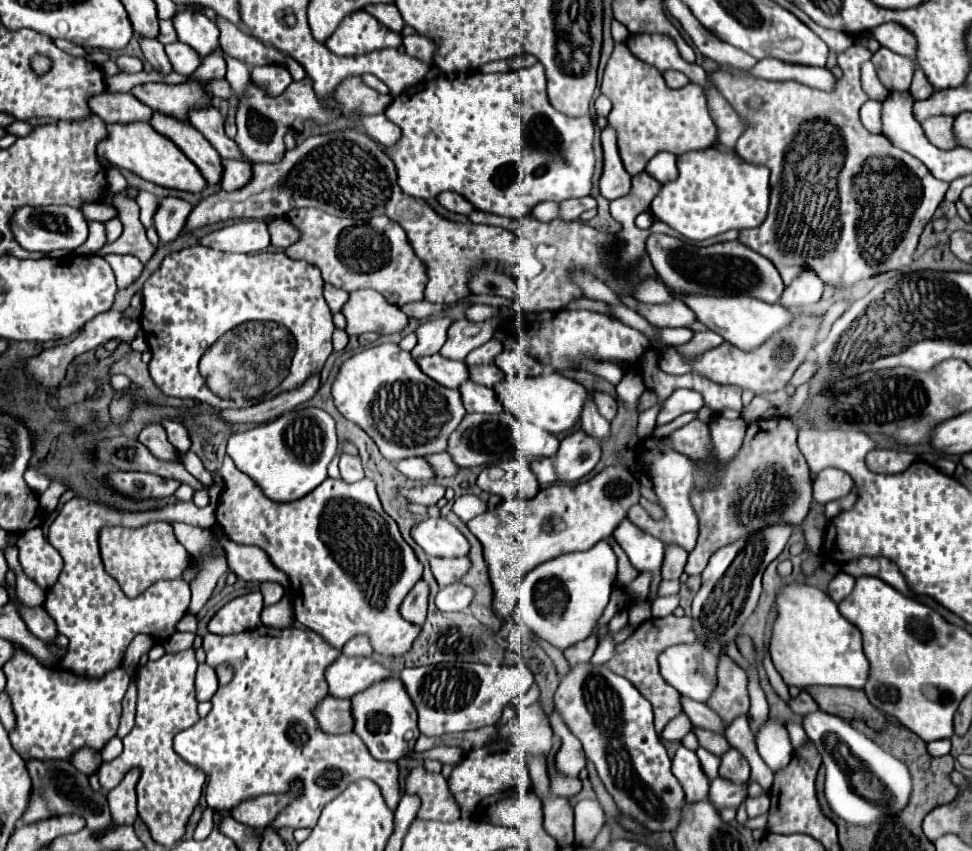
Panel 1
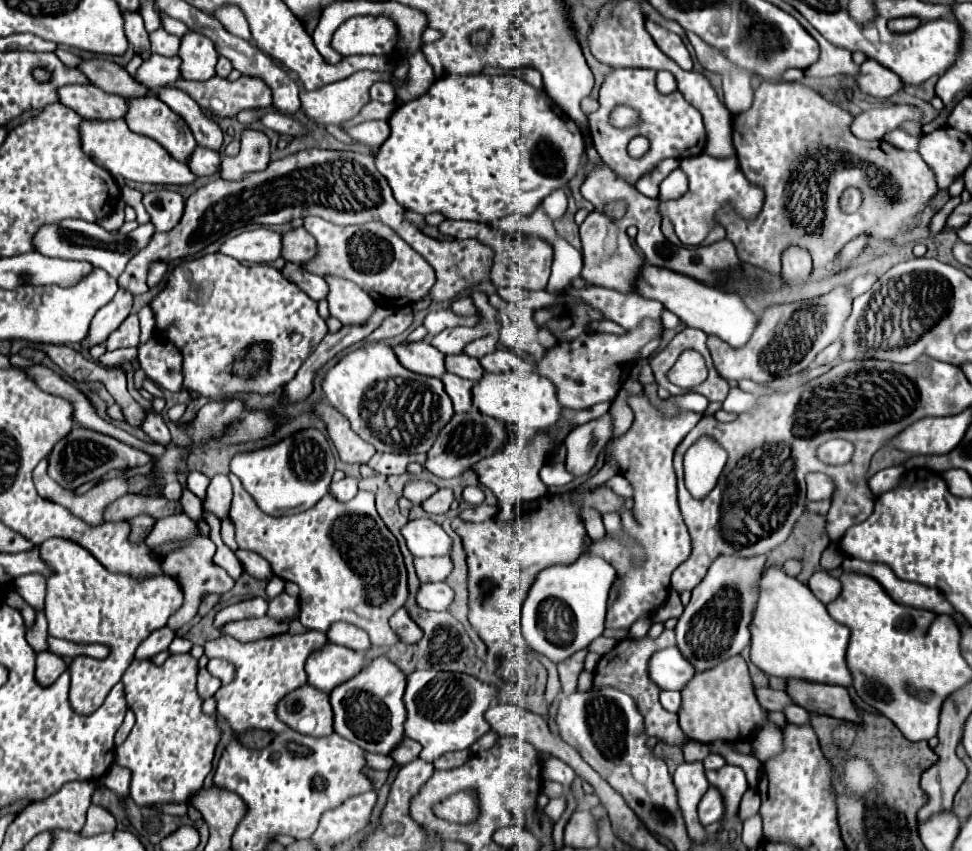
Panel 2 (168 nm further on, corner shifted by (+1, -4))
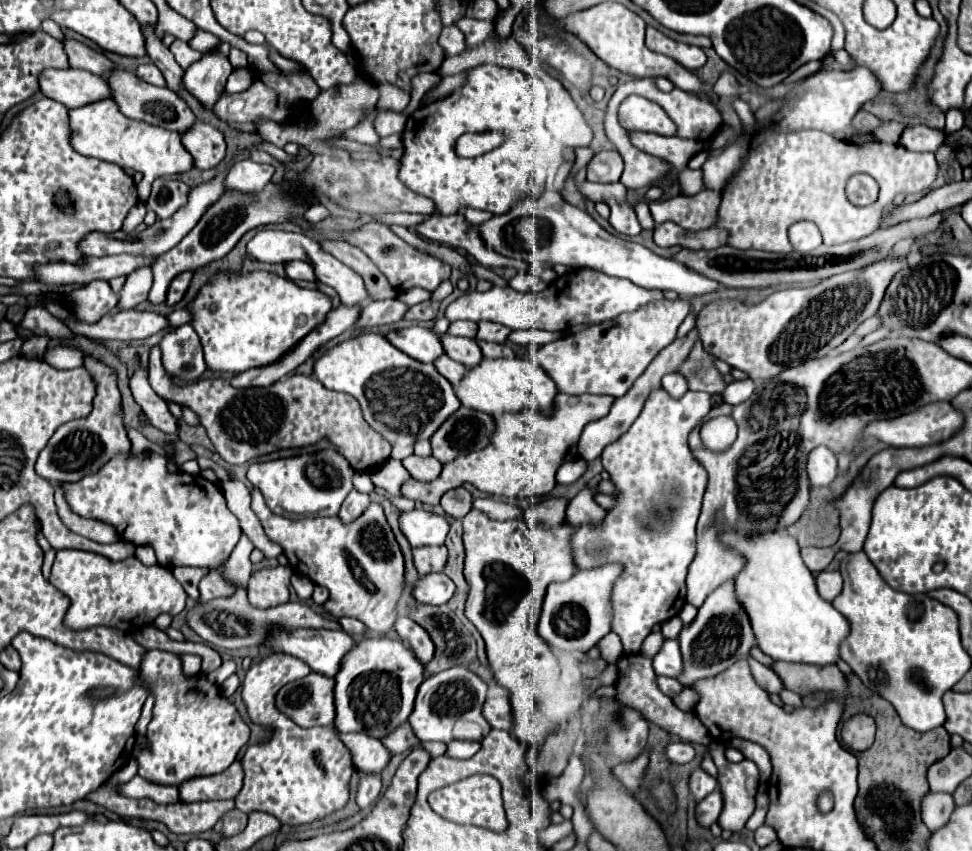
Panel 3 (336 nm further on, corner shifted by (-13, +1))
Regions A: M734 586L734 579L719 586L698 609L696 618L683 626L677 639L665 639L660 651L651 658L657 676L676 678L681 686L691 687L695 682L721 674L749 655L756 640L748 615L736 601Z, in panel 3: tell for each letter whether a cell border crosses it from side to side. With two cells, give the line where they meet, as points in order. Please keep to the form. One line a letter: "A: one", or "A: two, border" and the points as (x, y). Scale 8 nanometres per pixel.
A: two, border (677, 638), (682, 668), (676, 678)

